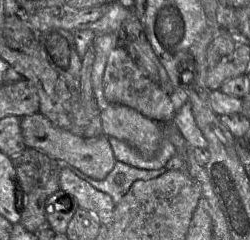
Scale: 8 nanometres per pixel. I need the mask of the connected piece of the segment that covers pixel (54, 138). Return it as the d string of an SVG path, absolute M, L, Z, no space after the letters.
M41 113L22 117L20 125L26 148L43 152L62 165L73 166L95 180L105 179L115 166L117 160L105 135L93 138L81 137L72 130L57 127Z

